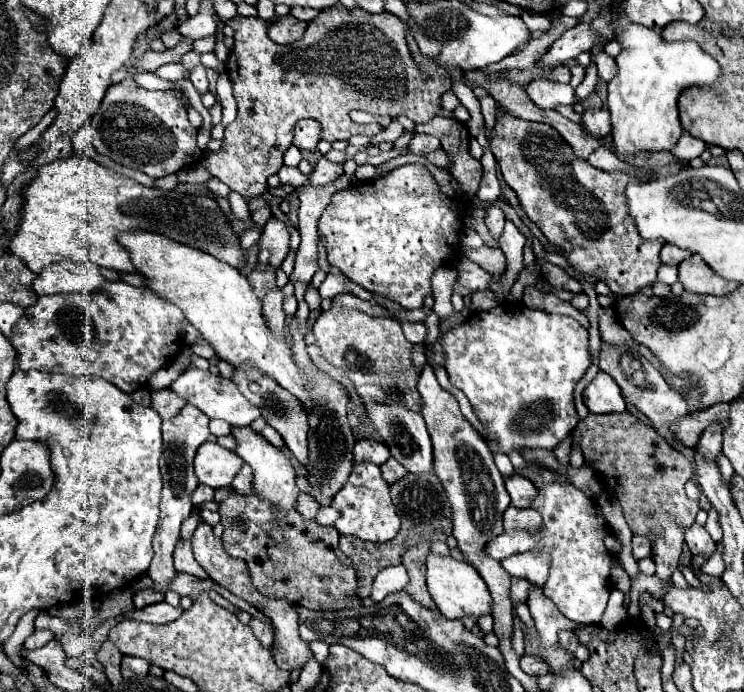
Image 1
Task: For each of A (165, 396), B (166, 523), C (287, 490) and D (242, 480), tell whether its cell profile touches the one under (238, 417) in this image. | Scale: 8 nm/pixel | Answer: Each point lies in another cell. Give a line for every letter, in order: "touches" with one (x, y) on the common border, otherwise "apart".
A: touches (177, 394)
B: touches (198, 409)
C: touches (241, 425)
D: apart

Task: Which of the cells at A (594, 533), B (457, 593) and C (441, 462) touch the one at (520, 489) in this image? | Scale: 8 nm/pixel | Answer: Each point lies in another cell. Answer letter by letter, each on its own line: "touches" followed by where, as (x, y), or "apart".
A: touches (535, 498)
B: apart
C: touches (506, 490)

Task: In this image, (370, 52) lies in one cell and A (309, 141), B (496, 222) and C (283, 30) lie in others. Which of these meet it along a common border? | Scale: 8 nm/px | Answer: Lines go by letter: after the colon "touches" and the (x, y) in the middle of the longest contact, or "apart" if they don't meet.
A: touches (311, 119)
B: apart
C: touches (280, 43)

